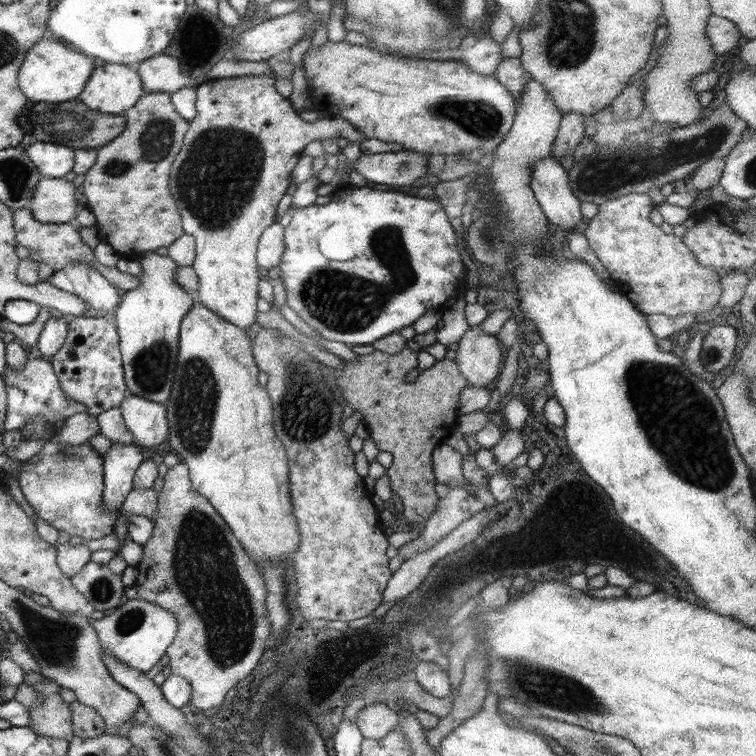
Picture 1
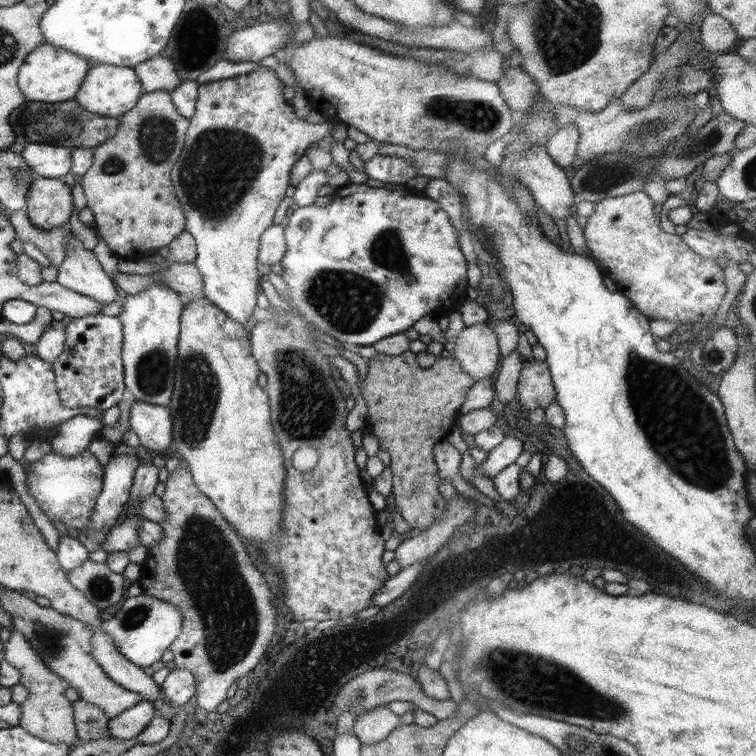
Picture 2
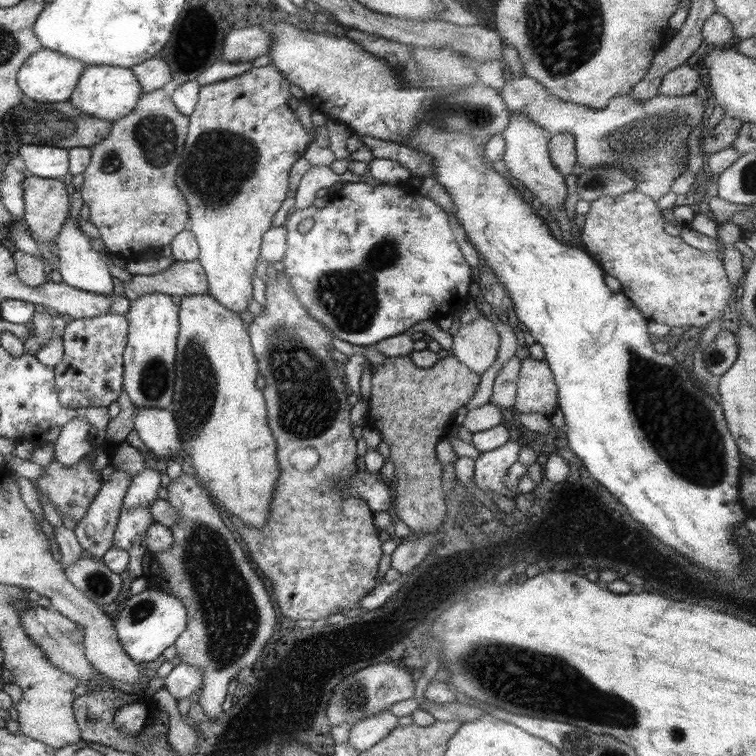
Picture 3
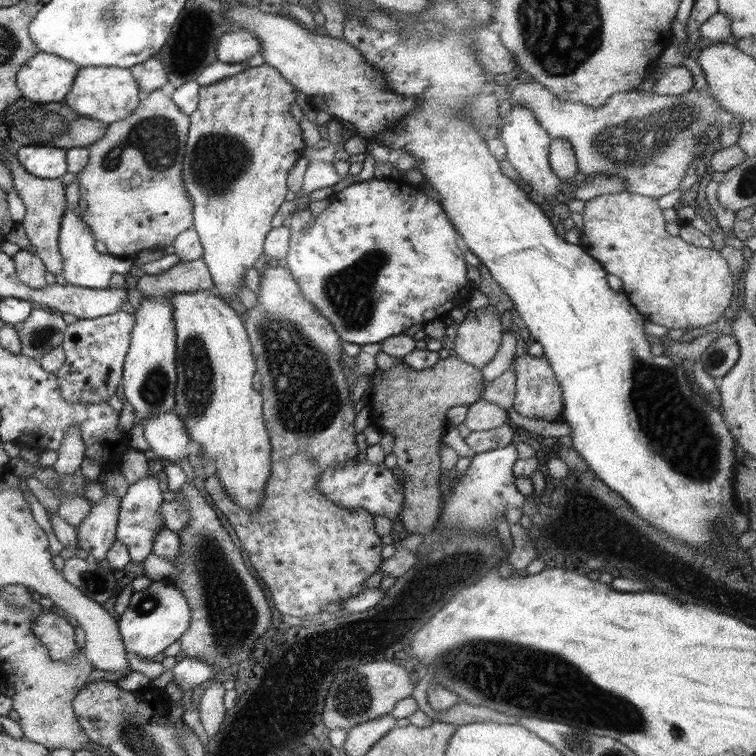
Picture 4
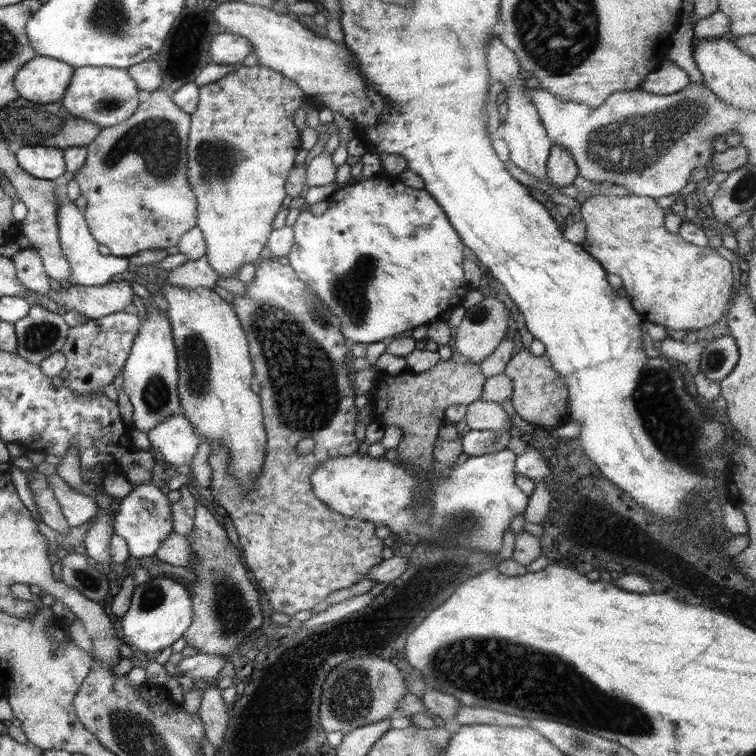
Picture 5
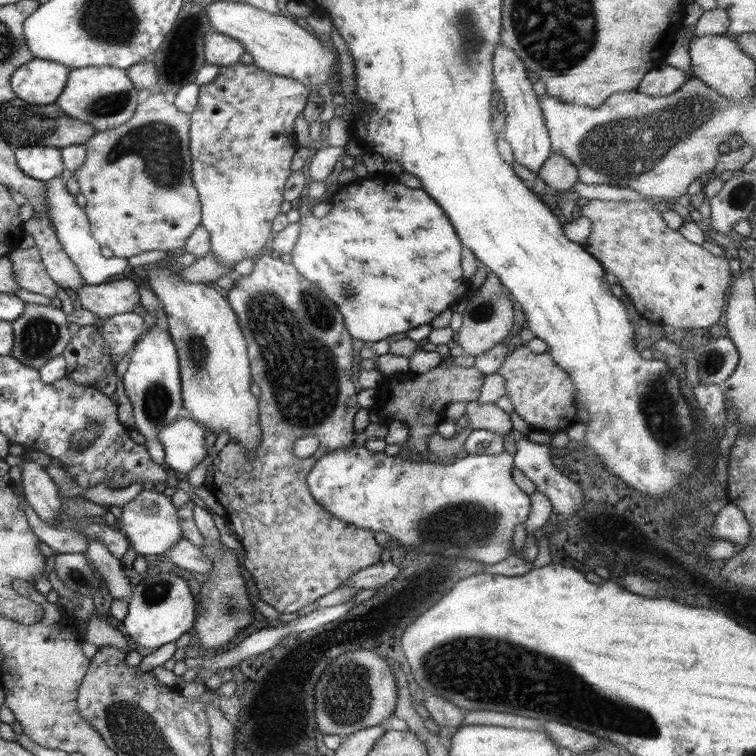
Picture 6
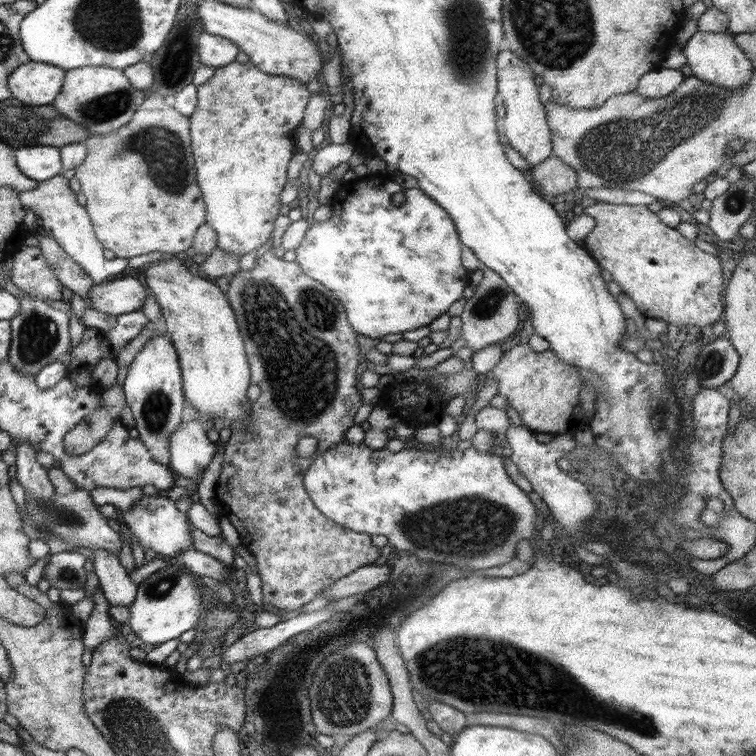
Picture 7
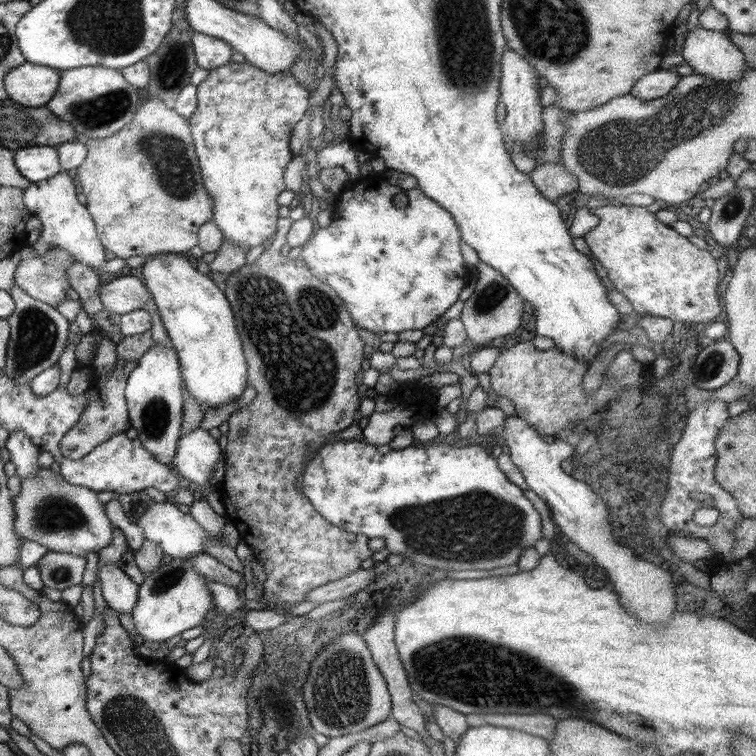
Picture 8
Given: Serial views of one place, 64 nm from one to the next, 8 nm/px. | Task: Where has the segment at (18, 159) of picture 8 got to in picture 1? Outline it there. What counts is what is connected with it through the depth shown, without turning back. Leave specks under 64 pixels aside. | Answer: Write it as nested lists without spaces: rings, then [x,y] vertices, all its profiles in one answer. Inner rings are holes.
[[[30,140],[24,150],[41,178],[63,178],[73,168],[72,148],[57,143]]]

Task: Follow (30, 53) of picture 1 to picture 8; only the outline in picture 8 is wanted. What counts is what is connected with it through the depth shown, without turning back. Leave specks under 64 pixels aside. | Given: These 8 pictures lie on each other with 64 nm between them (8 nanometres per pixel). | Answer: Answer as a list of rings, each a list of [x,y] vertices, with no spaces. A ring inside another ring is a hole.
[[[27,61],[11,68],[3,76],[3,88],[7,91],[7,98],[29,108],[45,106],[49,98],[55,94],[57,84],[58,70]]]

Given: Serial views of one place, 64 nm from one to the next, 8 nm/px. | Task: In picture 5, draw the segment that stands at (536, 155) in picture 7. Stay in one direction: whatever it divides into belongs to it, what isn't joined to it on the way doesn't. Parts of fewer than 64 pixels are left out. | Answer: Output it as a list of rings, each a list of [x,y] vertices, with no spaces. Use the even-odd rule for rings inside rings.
[[[491,35],[487,47],[485,47],[485,60],[491,81],[499,81],[505,88],[505,102],[507,104],[507,116],[503,126],[499,130],[499,136],[505,142],[509,150],[509,160],[531,178],[537,178],[550,184],[545,175],[545,162],[547,160],[551,141],[547,138],[546,130],[539,121],[535,106],[529,102],[527,87],[525,86],[524,73],[519,68],[519,62],[510,49],[508,49],[496,35]]]

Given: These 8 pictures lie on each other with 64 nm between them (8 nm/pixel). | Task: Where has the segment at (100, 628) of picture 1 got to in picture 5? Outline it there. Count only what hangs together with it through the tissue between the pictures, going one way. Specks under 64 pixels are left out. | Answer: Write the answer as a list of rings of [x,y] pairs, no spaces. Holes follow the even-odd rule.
[[[165,575],[150,576],[133,589],[130,606],[120,618],[121,640],[141,657],[147,652],[157,653],[183,636],[192,616],[191,600],[180,580]]]

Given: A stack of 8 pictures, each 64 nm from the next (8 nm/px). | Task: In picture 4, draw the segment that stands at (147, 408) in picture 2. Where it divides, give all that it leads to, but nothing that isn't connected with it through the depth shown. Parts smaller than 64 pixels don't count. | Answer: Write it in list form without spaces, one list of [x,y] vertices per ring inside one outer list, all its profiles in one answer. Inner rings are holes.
[[[171,410],[135,420],[143,428],[143,438],[155,456],[168,461],[187,458],[191,440],[182,420]]]

